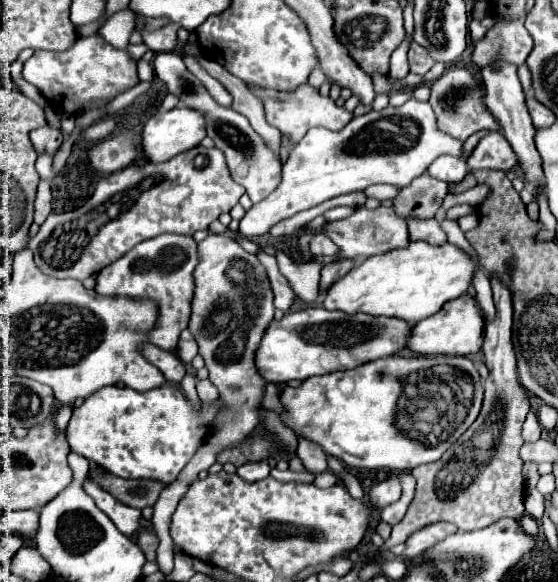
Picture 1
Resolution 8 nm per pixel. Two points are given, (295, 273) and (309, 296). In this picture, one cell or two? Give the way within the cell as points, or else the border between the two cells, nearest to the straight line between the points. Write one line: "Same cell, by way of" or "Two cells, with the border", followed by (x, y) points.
Same cell, by way of (300, 285)

